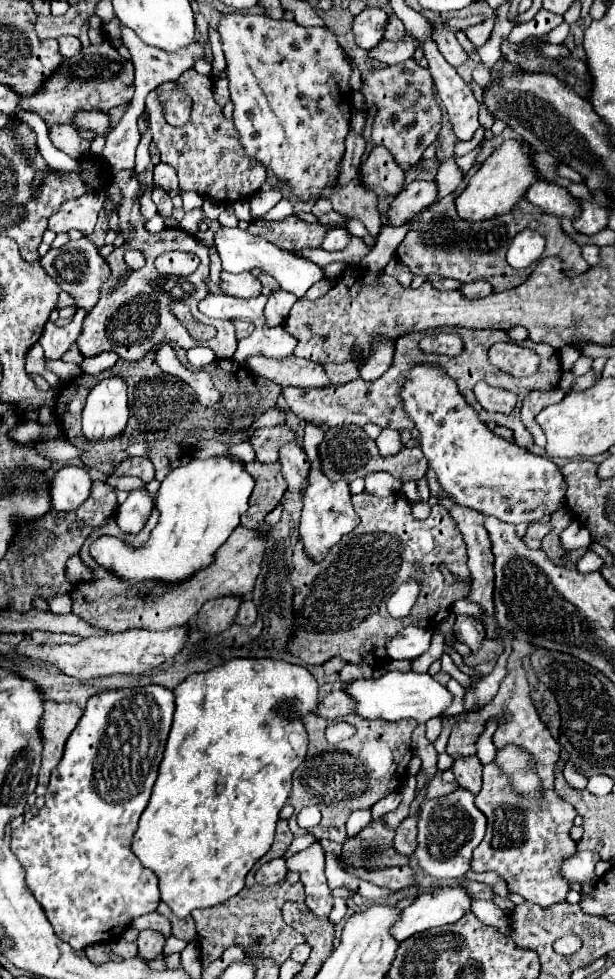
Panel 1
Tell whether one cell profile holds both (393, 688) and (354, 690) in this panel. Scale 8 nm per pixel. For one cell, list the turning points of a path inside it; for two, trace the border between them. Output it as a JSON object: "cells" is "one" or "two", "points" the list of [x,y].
{"cells":"one","points":[[373,694]]}

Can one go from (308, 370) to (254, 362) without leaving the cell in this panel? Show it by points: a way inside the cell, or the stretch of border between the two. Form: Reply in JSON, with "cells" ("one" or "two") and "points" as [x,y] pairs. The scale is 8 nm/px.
{"cells":"one","points":[[281,376]]}

